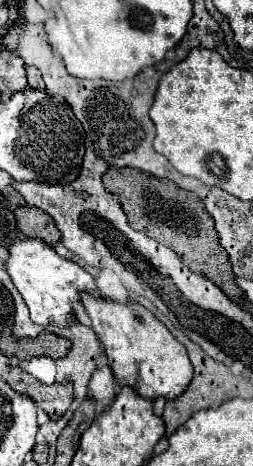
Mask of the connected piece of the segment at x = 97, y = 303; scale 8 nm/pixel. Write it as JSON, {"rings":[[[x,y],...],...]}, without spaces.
{"rings":[[[90,294],[82,296],[82,304],[92,320],[92,330],[100,336],[100,342],[106,348],[108,366],[112,368],[118,386],[130,386],[146,400],[156,400],[160,396],[176,400],[186,392],[194,374],[186,348],[152,316],[152,312],[140,304],[122,306],[114,300],[94,298]]]}

